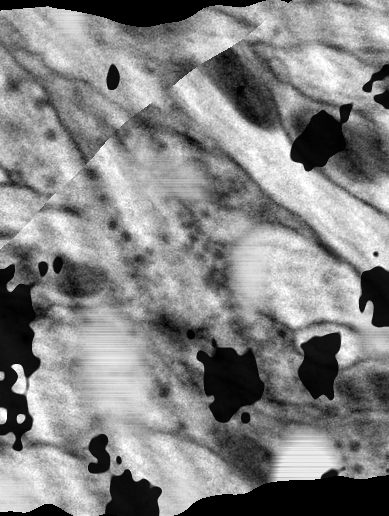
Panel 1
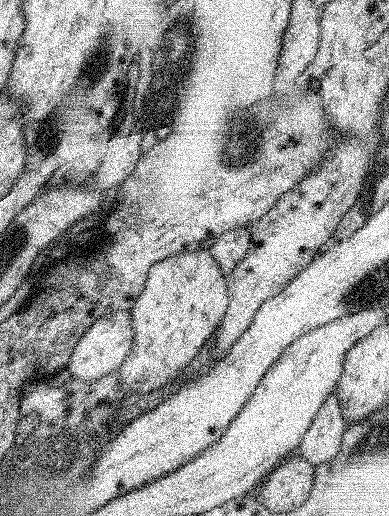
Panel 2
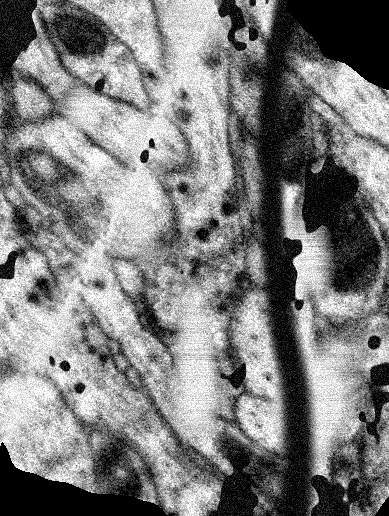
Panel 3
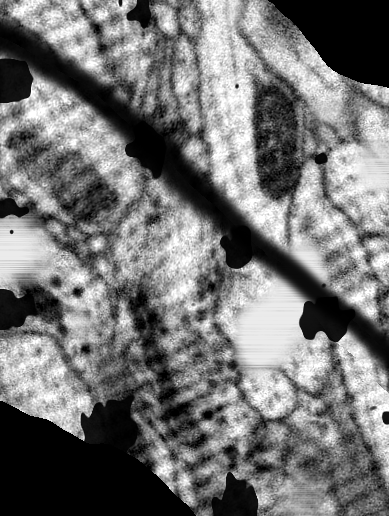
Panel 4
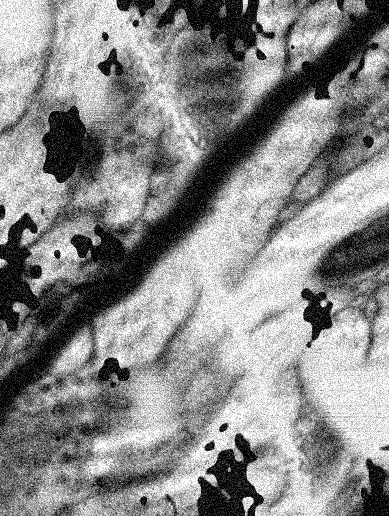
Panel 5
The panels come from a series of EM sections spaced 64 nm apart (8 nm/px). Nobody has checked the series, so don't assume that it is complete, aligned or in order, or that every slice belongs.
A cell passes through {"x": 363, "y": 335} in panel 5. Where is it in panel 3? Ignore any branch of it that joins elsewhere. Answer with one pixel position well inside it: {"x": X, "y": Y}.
{"x": 375, "y": 170}

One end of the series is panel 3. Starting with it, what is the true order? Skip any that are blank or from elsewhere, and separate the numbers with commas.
3, 1, 4, 2, 5

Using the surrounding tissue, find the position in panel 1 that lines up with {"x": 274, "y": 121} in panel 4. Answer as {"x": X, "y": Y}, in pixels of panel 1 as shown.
{"x": 219, "y": 63}

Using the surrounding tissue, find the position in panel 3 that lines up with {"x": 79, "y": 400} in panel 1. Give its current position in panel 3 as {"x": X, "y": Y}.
{"x": 3, "y": 323}

